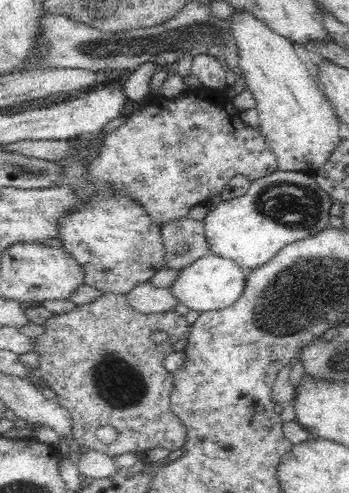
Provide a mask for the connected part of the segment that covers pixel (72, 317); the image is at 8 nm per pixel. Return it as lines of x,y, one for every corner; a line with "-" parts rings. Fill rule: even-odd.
103,293
95,301
77,305
70,312
51,315
51,318
47,319
42,325
45,327
45,331
34,338
36,344
32,351
37,352
43,380
47,382
47,386
57,395
56,400
61,405
61,408
64,408
70,415
71,435
73,435
73,439
77,440
80,446
86,446
89,450
104,452
107,456
114,457
125,454
126,452
144,455
147,450
158,446
173,451
180,449
184,445
184,440
187,438
187,429
183,427
180,418
175,416
170,409
170,394
175,382
175,373
169,373
168,370
163,367
163,360
165,360
165,356
173,352
173,344
177,342
177,340
181,340
183,334
188,331
190,326
185,317
175,313
174,310
157,314
135,312
127,304
126,295
-
155,332
167,332
167,340
160,344
155,343
151,339
151,336
153,336
-
102,426
112,426
117,429
117,433
119,433
117,439
110,444
103,443
103,441
99,440
96,431

